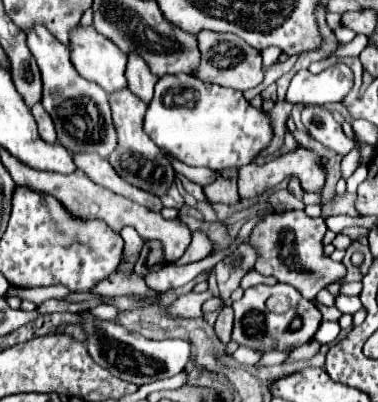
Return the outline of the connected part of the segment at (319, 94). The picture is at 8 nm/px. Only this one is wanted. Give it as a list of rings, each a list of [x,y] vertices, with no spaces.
[[[338,63],[312,75],[308,69],[298,71],[291,80],[286,99],[292,104],[324,104],[342,101],[354,85],[350,67]]]

